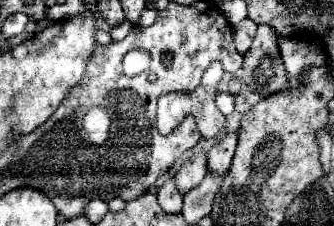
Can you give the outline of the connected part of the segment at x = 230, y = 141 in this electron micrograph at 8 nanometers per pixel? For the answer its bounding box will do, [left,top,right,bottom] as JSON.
[207,133,237,177]

